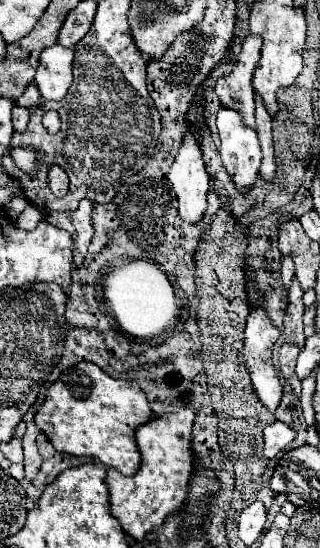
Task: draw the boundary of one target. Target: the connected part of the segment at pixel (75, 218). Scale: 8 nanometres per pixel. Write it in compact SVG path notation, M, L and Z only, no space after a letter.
M81 200L79 208L75 212L47 212L45 220L57 228L63 228L73 238L73 262L75 266L83 266L89 242L93 238L93 222L91 222L91 200Z

